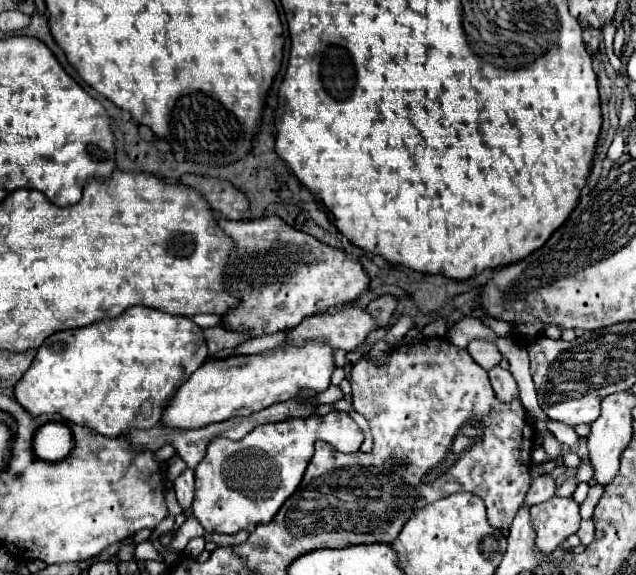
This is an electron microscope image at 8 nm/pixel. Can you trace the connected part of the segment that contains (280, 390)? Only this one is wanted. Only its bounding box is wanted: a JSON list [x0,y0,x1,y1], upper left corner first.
[162,342,334,430]

